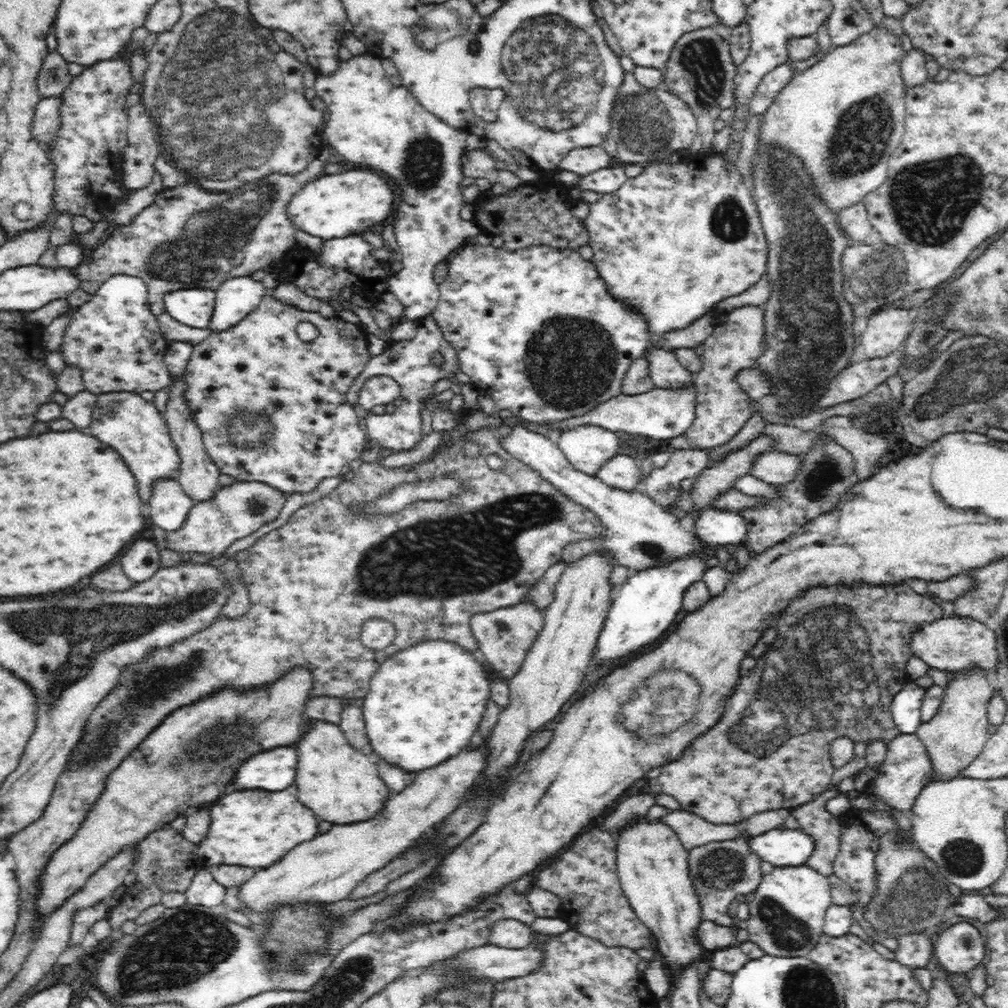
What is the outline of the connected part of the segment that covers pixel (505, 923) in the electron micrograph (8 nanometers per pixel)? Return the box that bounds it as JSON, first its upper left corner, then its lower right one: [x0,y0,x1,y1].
[487,920,530,949]

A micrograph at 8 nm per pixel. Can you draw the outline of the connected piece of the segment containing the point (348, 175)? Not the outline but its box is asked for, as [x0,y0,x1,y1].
[287,170,396,240]

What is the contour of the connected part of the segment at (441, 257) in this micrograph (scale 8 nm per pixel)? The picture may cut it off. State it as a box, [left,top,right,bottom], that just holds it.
[314,54,480,322]

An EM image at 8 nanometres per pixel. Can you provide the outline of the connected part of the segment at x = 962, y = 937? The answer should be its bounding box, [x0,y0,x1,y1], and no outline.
[934,924,986,975]

